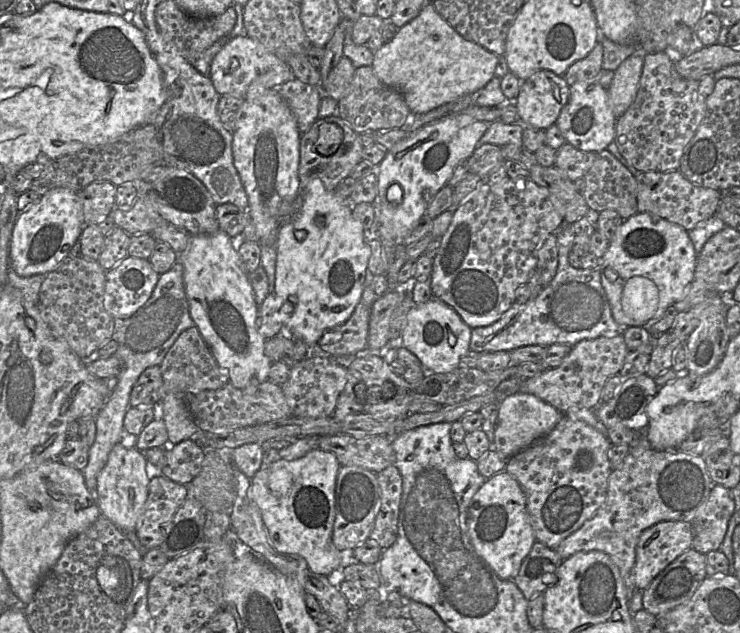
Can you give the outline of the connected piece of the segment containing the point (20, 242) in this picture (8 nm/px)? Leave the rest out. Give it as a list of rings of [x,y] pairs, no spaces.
[[[54,188],[22,210],[12,232],[11,268],[22,277],[47,274],[68,256],[85,225],[79,193],[67,188]]]

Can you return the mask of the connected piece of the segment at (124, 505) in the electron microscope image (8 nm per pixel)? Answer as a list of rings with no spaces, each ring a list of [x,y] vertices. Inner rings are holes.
[[[117,443],[109,453],[108,460],[97,476],[96,500],[101,515],[110,520],[120,531],[135,531],[148,496],[149,475],[146,472],[147,460],[136,447],[127,448]]]

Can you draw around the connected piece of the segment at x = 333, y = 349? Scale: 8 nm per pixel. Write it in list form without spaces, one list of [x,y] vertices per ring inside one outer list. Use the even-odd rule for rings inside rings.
[[[360,301],[349,319],[327,329],[317,345],[331,357],[355,357],[367,346],[370,309]]]

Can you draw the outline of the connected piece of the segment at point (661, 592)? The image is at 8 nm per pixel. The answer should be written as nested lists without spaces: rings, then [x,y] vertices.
[[[686,550],[642,591],[643,609],[660,617],[687,602],[706,579],[706,554]]]

